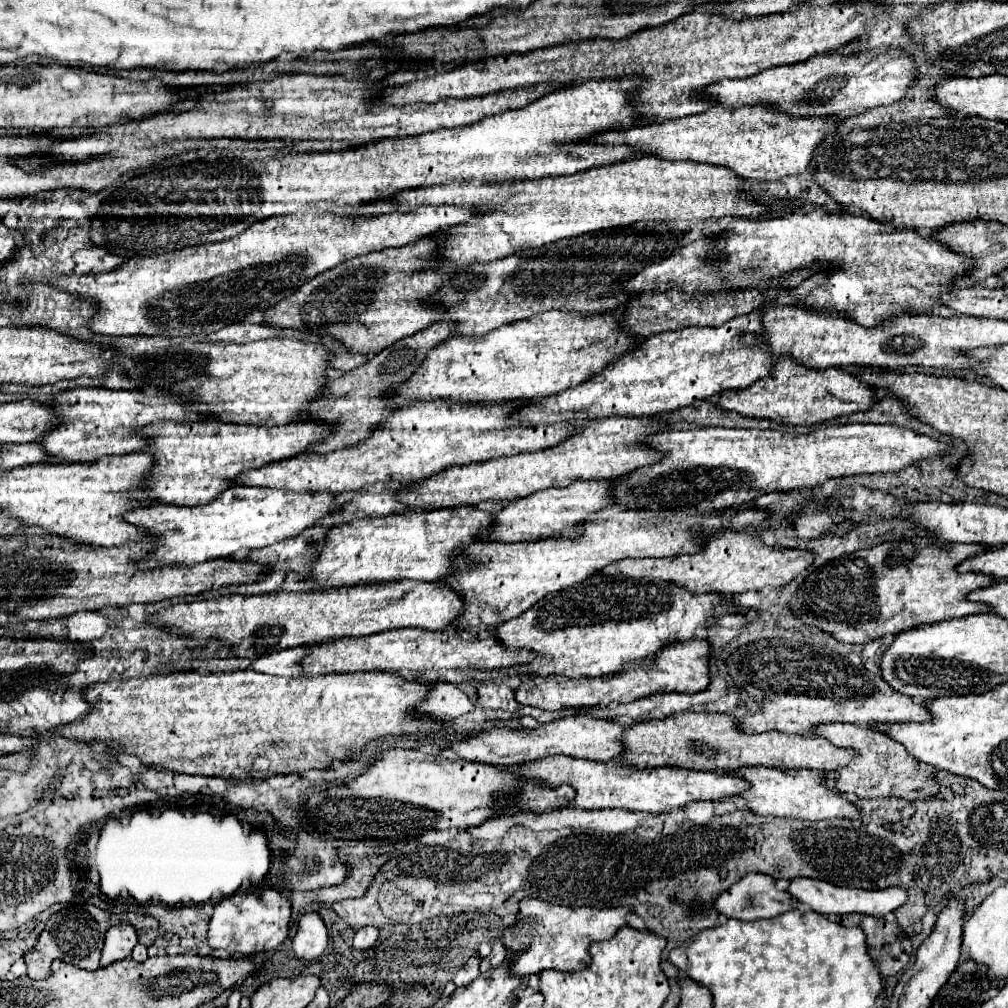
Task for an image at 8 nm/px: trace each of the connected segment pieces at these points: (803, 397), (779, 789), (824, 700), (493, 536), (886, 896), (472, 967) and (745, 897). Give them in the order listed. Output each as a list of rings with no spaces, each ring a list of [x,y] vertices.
[[[787,357],[775,361],[769,377],[763,377],[741,391],[723,391],[717,399],[717,407],[721,407],[723,411],[733,411],[755,419],[769,419],[775,423],[795,427],[817,425],[841,415],[867,411],[873,405],[873,389],[867,383],[853,377],[849,371],[843,371],[839,367],[807,369]]]
[[[755,765],[755,767],[739,767],[735,771],[727,771],[733,773],[741,779],[745,779],[749,783],[749,789],[745,789],[743,793],[739,793],[739,797],[745,799],[747,809],[757,813],[757,815],[771,815],[771,817],[781,817],[781,819],[801,819],[801,821],[823,821],[823,819],[831,819],[831,817],[859,817],[861,811],[839,797],[837,791],[827,789],[823,775],[819,775],[817,771],[811,769],[779,769],[779,767],[765,767],[765,765]]]
[[[783,589],[767,591],[759,605],[749,607],[759,613],[755,621],[745,623],[741,633],[741,643],[735,647],[725,665],[729,669],[729,677],[733,687],[741,691],[741,707],[749,711],[749,715],[739,717],[739,729],[745,733],[765,733],[765,731],[781,731],[781,733],[811,733],[813,725],[817,723],[859,723],[859,725],[873,725],[873,723],[903,723],[903,721],[929,721],[929,711],[915,703],[911,697],[895,693],[879,675],[873,675],[863,665],[851,663],[845,655],[839,655],[831,647],[815,645],[805,641],[805,625],[787,609],[789,593]]]
[[[575,481],[567,487],[549,487],[537,493],[531,493],[523,499],[515,499],[505,503],[495,517],[495,529],[487,533],[487,541],[503,541],[503,543],[517,543],[517,541],[537,541],[537,539],[551,539],[551,537],[575,537],[581,533],[581,519],[589,513],[599,511],[601,507],[613,505],[611,495],[611,481]]]
[[[793,879],[789,889],[787,889],[799,903],[809,905],[815,913],[821,915],[845,915],[845,913],[861,913],[861,915],[871,915],[871,917],[885,917],[887,913],[893,913],[895,909],[899,909],[905,901],[907,901],[907,889],[903,889],[903,885],[895,885],[895,887],[887,887],[887,889],[873,889],[873,891],[865,891],[865,889],[851,889],[851,887],[837,887],[831,885],[827,881],[819,881],[819,879]]]
[[[473,955],[459,971],[457,971],[457,975],[453,977],[453,983],[455,983],[455,987],[467,987],[467,985],[471,985],[477,977],[479,977],[479,959],[477,959],[477,955]]]
[[[751,873],[731,885],[715,901],[715,909],[727,917],[755,921],[761,917],[775,917],[793,909],[795,899],[775,887],[775,879],[763,873]]]

